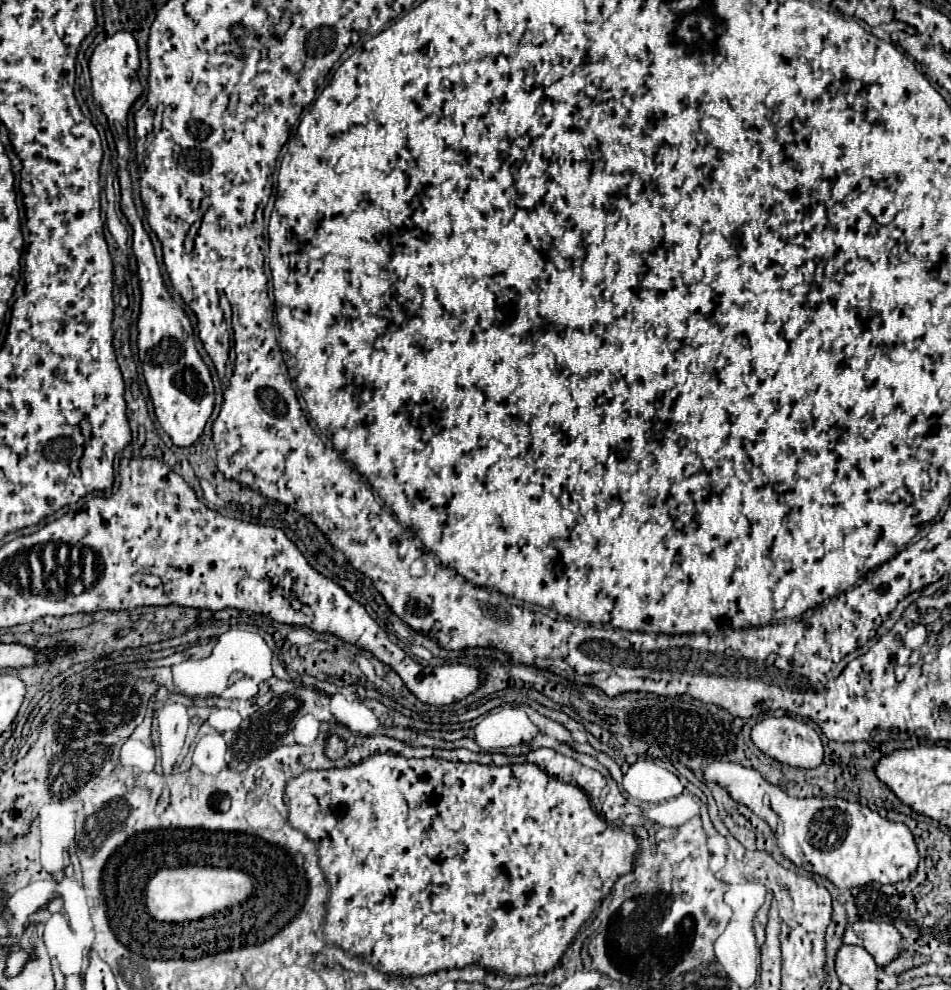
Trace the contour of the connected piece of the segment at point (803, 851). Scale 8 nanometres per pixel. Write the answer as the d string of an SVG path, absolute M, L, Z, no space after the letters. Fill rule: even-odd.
M713 762L705 770L705 780L721 784L737 804L747 806L763 818L775 832L783 856L797 868L819 874L841 890L865 886L869 882L895 884L907 880L919 864L911 830L905 824L881 818L859 802L841 798L789 798L757 770L735 762Z

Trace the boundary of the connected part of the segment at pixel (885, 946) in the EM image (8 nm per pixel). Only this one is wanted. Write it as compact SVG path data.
M855 922L847 926L843 942L863 946L881 968L893 962L903 950L899 930L885 922Z

